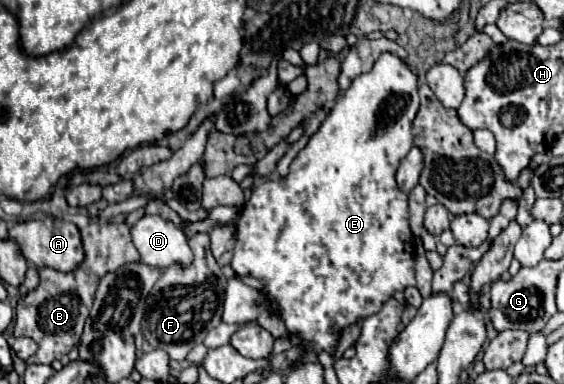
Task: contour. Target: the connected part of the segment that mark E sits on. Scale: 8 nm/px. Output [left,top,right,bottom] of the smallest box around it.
[230,53,418,355]

